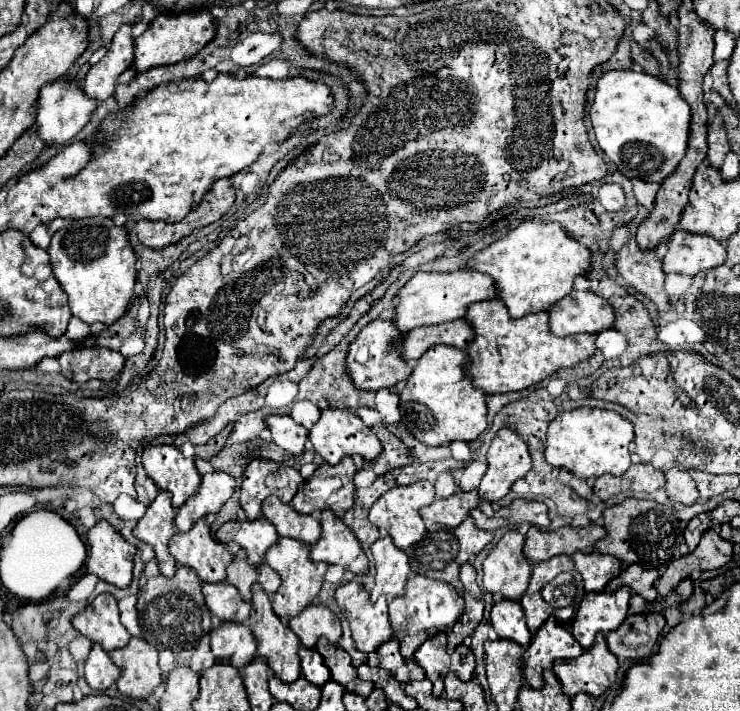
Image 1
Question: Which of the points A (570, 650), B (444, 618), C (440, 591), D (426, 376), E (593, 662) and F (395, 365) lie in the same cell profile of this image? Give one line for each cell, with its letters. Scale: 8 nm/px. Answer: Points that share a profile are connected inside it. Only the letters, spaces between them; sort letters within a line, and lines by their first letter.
A
B C
D
E
F

